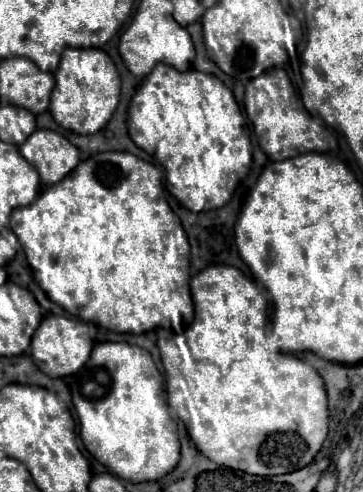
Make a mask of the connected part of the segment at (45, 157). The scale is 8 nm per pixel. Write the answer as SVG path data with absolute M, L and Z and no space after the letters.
M35 130L19 150L25 160L37 168L45 186L57 184L79 164L79 150L53 130Z

